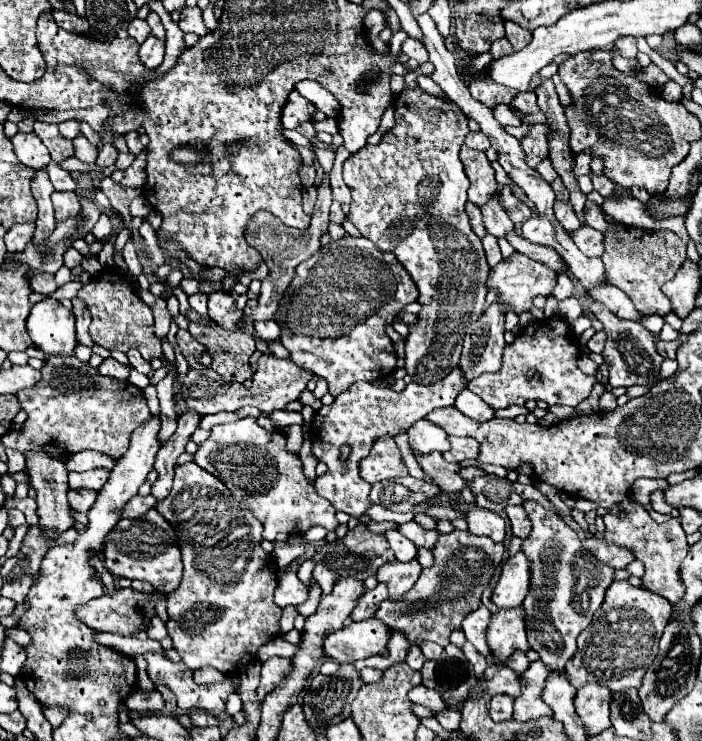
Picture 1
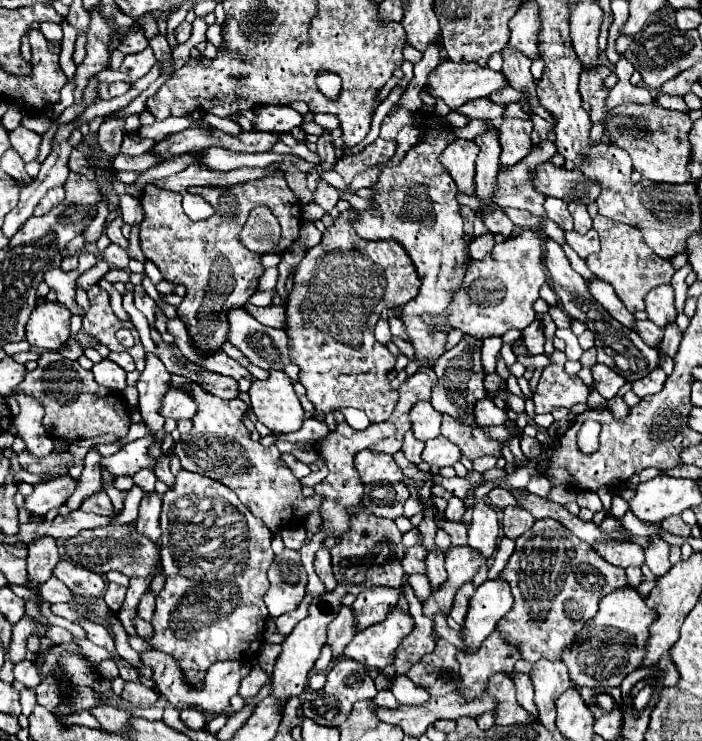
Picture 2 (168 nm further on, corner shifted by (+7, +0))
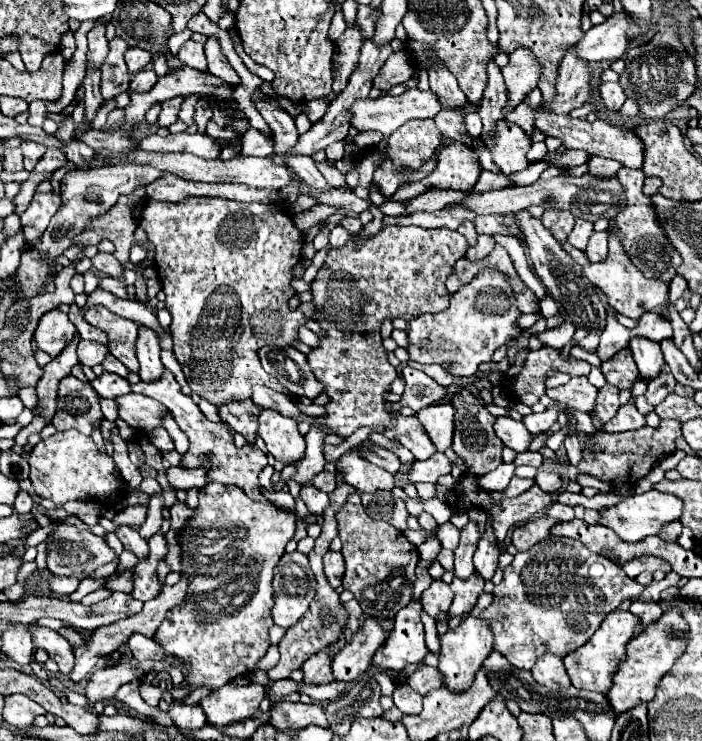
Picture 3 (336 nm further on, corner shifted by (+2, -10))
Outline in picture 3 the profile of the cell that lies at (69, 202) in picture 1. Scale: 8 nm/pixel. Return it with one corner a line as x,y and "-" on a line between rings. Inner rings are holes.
35,194
29,208
21,214
21,224
25,232
25,240
39,238
49,226
51,216
59,210
61,198
55,194

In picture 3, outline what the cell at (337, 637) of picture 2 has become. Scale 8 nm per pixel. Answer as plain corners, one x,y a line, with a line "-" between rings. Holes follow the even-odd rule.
331,646
313,654
303,666
301,670
305,672
305,682
307,684
327,684
327,682
335,682
335,676
331,672
331,662
333,662
333,654
331,654

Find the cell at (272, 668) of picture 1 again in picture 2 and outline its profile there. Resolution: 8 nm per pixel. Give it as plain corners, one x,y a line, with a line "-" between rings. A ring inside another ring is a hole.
252,666
250,674
244,678
244,682
240,684
240,690
238,690
238,696
242,698
250,698
250,696
256,696
260,692
260,688
264,686
264,682
268,680
268,674
260,668
260,666

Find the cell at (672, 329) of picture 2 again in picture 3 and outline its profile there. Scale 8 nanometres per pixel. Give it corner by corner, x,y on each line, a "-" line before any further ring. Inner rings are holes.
663,364
659,376
653,378
653,382
647,384
645,398
649,400
649,404
657,406
657,404
667,396
667,394
673,392
675,386
677,386
677,380
673,380
673,374
669,372
669,364

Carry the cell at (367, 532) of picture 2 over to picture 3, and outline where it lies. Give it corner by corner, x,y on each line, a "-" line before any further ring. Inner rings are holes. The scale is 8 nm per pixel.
359,494
349,496
349,500
337,512
337,522
339,538
343,542
341,554
345,558
343,588
355,596
365,614
393,618
411,602
415,566
419,562
417,548
391,524
369,518
361,506

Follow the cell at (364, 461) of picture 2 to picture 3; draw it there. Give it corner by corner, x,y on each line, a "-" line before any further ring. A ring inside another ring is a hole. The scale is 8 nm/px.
345,452
337,462
337,470
343,472
347,484
357,488
359,492
377,492
377,490
393,490
395,478
387,470
367,462
365,458

